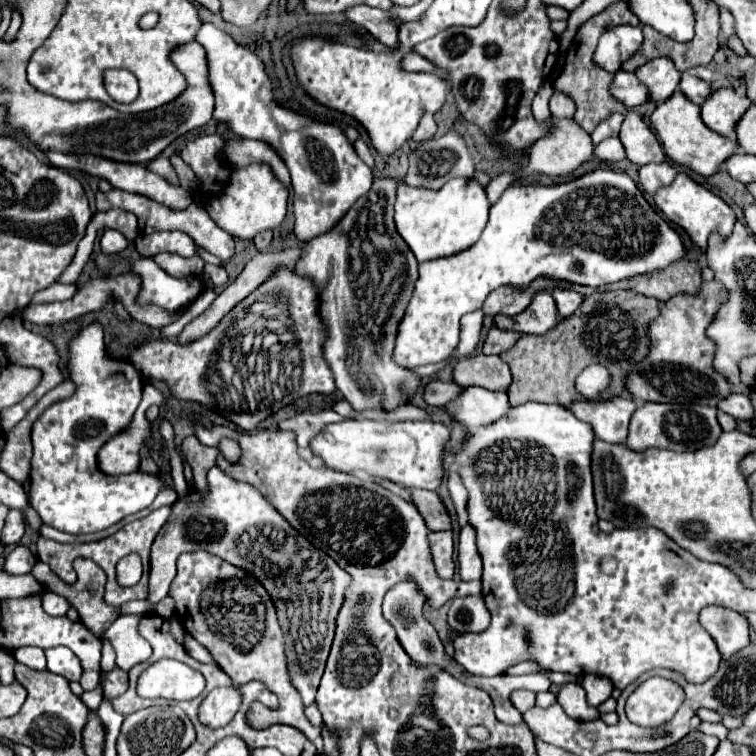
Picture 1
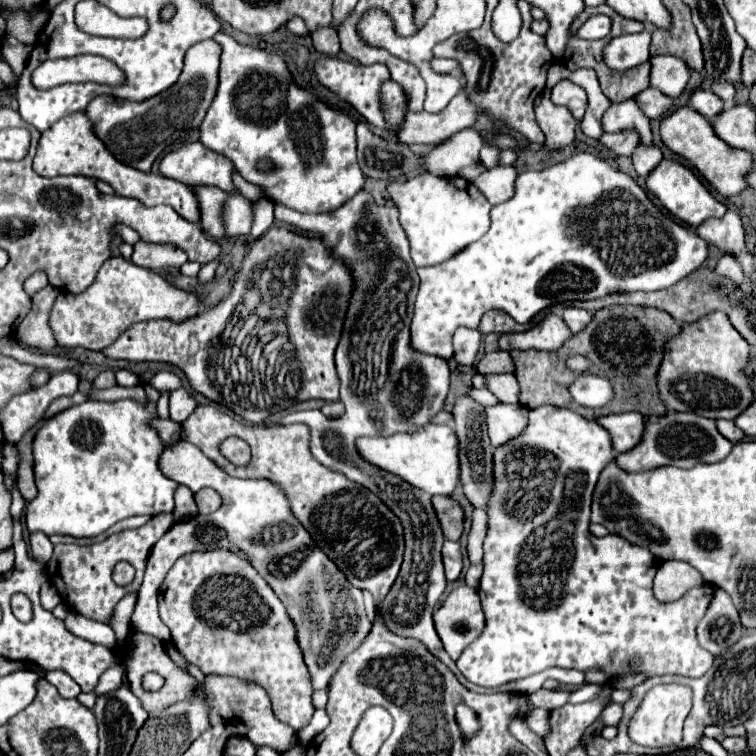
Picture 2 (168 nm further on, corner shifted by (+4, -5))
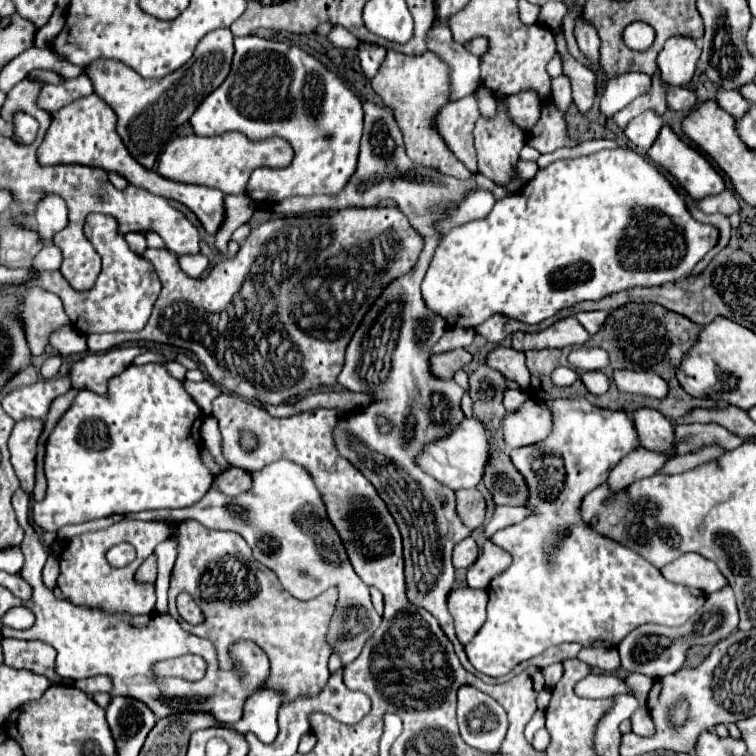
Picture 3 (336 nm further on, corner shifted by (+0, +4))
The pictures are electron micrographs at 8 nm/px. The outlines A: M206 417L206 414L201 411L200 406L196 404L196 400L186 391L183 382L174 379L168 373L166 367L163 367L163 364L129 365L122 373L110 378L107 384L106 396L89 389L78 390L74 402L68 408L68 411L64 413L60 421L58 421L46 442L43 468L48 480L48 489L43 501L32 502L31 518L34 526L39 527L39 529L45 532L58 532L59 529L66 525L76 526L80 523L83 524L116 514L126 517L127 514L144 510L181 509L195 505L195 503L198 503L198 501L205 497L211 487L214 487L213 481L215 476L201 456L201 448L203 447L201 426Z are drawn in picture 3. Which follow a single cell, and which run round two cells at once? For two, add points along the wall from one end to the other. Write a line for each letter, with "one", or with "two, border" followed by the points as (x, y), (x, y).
A: one

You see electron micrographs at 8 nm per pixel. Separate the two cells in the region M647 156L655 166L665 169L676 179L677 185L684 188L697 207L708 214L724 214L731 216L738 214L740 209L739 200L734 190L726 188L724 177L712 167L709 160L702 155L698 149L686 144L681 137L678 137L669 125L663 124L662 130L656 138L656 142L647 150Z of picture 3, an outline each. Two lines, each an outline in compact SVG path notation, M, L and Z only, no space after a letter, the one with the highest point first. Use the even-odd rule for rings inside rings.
M663 124L656 142L646 151L649 161L668 171L676 179L677 185L684 188L694 202L700 201L704 196L720 194L726 188L724 177L712 167L702 152L686 144L681 137L672 131L669 125Z
M724 188L724 191L720 194L704 196L697 202L697 207L704 213L731 216L732 214L738 214L739 200L740 198L737 197L734 190Z

